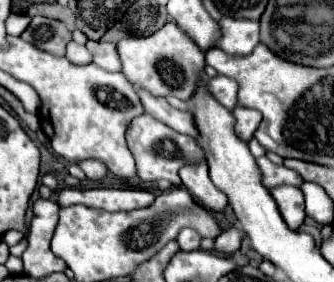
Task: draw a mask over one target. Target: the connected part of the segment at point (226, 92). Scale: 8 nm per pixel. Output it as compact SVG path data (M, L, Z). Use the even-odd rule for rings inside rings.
M214 76L212 80L206 82L206 90L228 110L234 110L236 106L236 90L238 86L234 80L228 80L226 76Z

